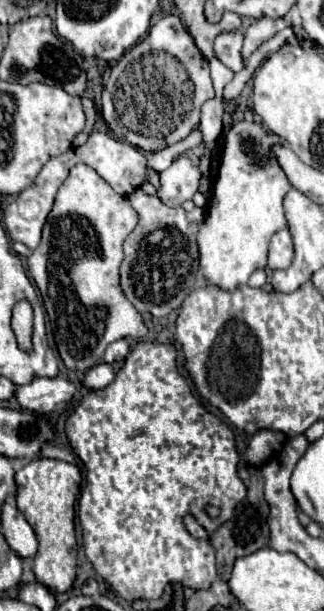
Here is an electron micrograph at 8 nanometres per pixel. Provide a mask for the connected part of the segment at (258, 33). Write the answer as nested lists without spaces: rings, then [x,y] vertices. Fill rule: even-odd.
[[[279,17],[279,19],[257,19],[251,23],[251,27],[245,31],[245,43],[243,43],[243,57],[247,59],[261,43],[269,41],[275,33],[279,33],[281,29],[289,27],[289,21]]]

